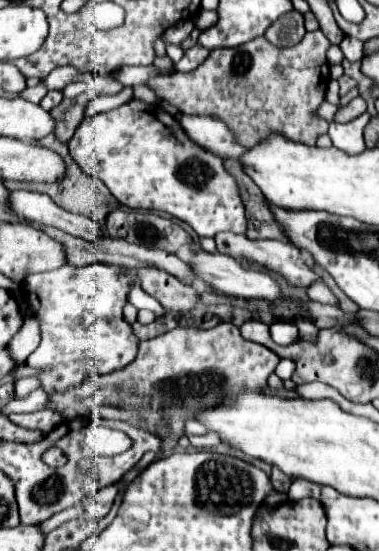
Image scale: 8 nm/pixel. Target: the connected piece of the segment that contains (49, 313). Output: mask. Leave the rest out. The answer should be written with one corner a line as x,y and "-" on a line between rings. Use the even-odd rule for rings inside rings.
90,264
90,266
60,266
52,272
30,274
24,278
24,290
30,296
28,304
32,312
40,318
42,328
42,342
40,346
28,356
26,364
40,366
42,374
42,388
44,392
64,392
70,386
80,384
84,378
92,374
110,374
114,370
124,368
136,358
138,352
138,338
132,334
128,322
124,322
122,308
128,302
128,290
136,278
132,270
128,276
118,276
118,266
110,264

